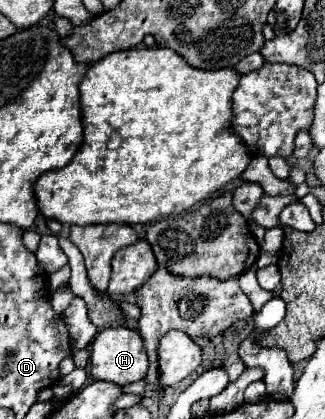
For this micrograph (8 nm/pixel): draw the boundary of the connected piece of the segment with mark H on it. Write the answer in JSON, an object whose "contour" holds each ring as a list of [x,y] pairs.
{"contour":[[[112,326],[96,334],[92,342],[92,352],[90,352],[90,374],[96,380],[108,380],[124,386],[128,382],[138,382],[146,378],[146,372],[148,372],[148,356],[146,356],[142,338],[136,330],[126,326],[116,326],[116,328]]]}

